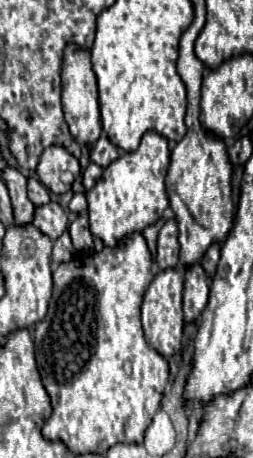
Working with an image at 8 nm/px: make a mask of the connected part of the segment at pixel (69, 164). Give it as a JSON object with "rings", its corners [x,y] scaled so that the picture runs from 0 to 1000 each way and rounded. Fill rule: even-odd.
{"rings":[[[198,319],[190,328],[174,328],[158,358],[142,367],[142,380],[158,389],[158,397],[213,424],[253,424],[269,410],[237,397],[237,376],[277,371],[285,380],[316,380],[316,358],[308,349],[245,319]]]}

